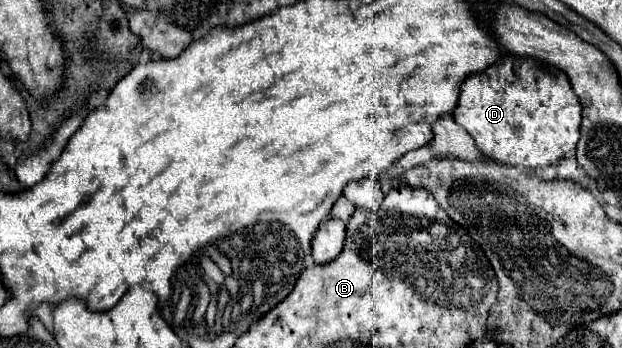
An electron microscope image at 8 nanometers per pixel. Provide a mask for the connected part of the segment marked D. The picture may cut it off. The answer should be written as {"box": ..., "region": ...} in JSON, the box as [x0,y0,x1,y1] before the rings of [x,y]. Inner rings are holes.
{"box":[452,55,580,169],"region":[[[504,55],[486,71],[472,73],[460,85],[460,97],[452,111],[454,121],[468,131],[476,147],[492,161],[540,169],[554,165],[580,137],[580,101],[562,71],[540,67],[538,61]]]}

